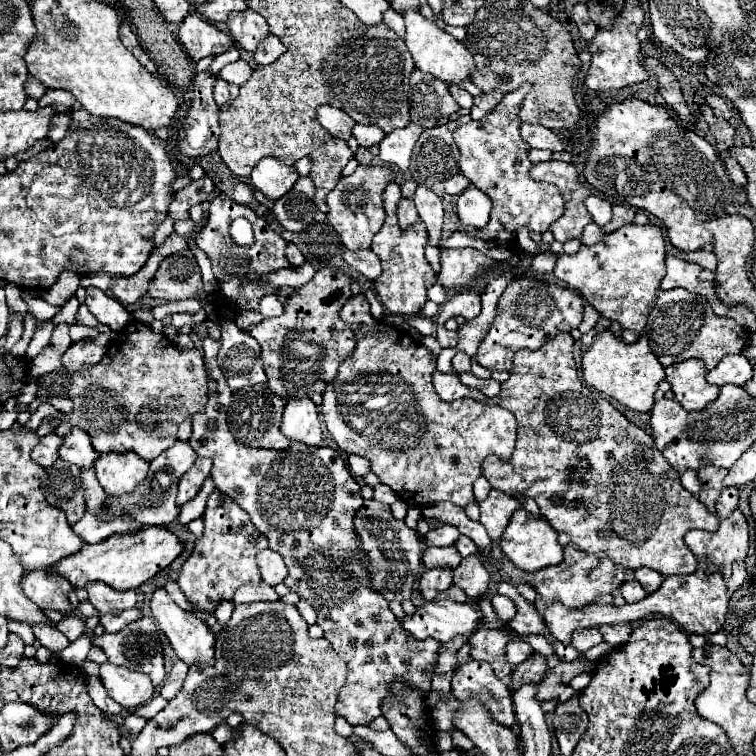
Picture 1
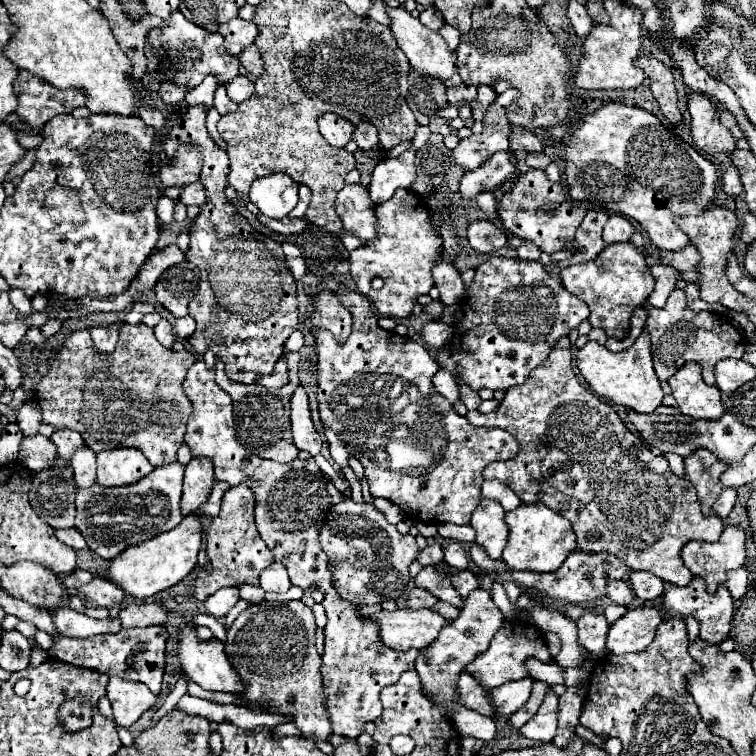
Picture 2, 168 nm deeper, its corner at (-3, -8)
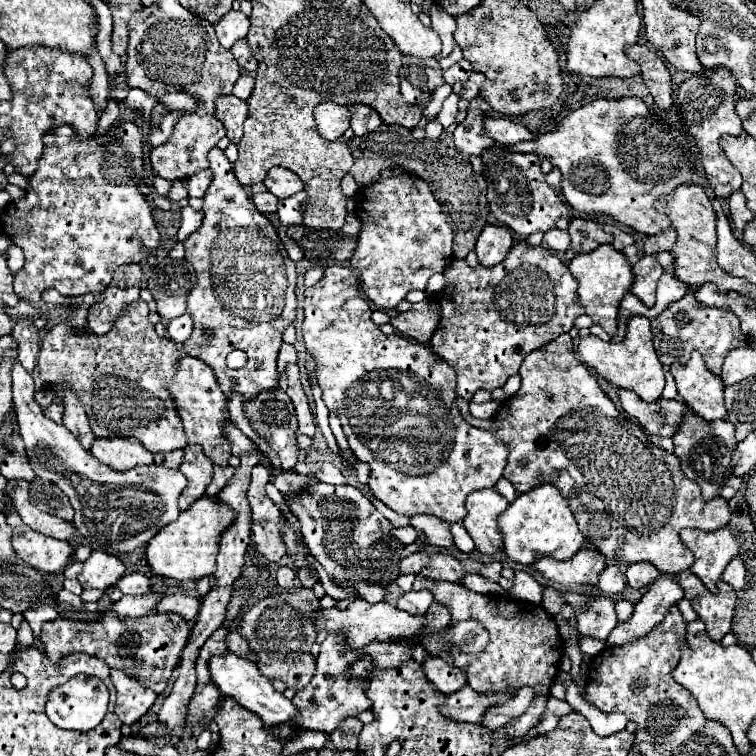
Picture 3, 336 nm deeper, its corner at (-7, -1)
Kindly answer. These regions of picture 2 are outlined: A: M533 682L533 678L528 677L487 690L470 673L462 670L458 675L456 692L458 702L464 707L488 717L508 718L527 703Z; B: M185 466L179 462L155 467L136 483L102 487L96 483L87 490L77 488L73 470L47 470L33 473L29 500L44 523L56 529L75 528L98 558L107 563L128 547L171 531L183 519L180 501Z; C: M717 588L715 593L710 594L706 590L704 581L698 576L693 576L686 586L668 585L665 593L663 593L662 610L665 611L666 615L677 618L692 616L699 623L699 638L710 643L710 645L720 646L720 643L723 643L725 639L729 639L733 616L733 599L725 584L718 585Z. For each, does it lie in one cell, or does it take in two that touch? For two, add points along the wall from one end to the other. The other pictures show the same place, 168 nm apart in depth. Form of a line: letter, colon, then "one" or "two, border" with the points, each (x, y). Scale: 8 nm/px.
A: two, border (488, 690), (487, 695), (494, 706), (495, 717)
B: two, border (77, 488), (74, 492), (74, 527)
C: one

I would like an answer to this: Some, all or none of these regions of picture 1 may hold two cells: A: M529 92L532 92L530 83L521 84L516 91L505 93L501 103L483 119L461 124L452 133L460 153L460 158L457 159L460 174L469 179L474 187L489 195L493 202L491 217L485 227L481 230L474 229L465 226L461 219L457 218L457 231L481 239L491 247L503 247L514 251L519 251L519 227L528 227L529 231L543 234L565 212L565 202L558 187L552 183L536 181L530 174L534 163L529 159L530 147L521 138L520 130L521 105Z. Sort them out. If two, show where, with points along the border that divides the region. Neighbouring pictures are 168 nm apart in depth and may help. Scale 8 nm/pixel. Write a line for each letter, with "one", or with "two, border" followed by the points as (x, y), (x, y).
A: one

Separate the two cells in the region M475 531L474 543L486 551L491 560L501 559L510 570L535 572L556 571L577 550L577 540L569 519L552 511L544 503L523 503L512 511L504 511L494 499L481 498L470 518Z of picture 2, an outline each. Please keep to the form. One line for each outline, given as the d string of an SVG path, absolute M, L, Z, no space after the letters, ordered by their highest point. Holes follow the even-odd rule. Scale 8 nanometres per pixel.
M481 498L470 518L470 527L475 531L474 543L486 551L491 560L502 558L507 545L509 530L504 515L506 511L494 499Z
M523 503L504 515L509 535L502 552L501 561L510 570L530 570L535 572L556 571L566 558L577 550L577 540L569 519L552 511L544 503Z

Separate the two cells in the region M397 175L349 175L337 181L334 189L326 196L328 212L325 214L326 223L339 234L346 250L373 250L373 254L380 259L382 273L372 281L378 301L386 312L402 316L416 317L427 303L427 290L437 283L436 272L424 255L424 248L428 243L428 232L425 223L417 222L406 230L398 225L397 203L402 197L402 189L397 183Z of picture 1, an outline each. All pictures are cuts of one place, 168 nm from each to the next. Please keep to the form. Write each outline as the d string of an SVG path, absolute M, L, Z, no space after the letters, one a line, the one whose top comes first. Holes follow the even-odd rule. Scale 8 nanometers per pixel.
M349 175L337 181L334 189L326 196L328 212L326 223L339 234L346 250L371 250L374 235L385 224L383 195L385 189L397 181L397 175Z
M397 183L388 185L383 195L385 207L385 224L372 239L371 250L380 259L382 273L372 281L378 301L386 312L402 316L416 317L427 303L427 290L437 283L436 272L424 255L424 248L428 243L428 232L425 223L417 222L406 230L398 225L397 203L402 197L402 189Z

